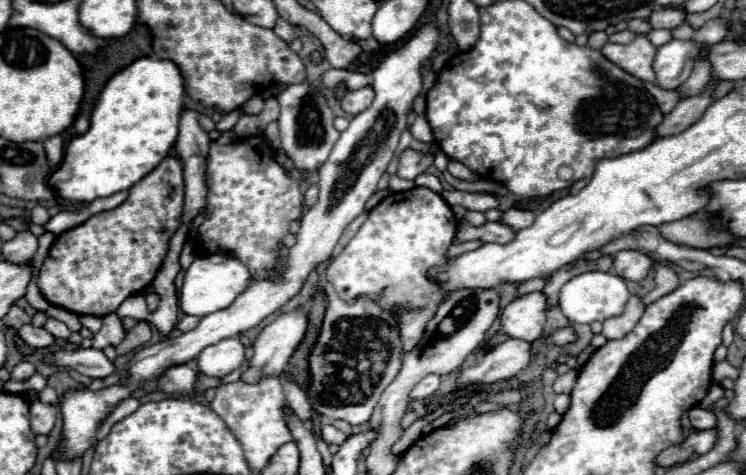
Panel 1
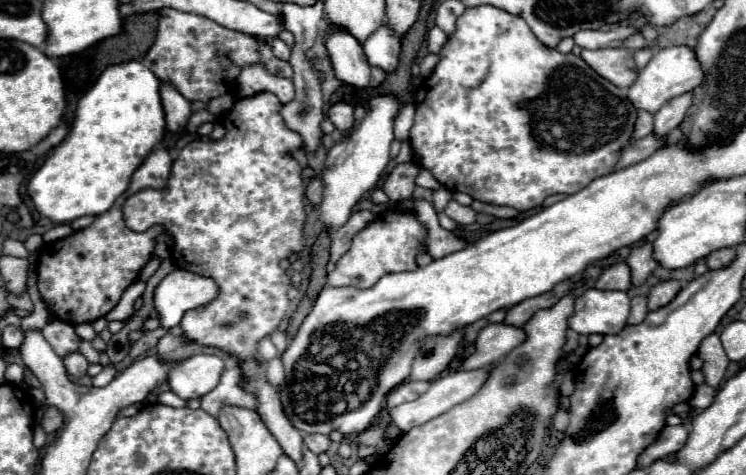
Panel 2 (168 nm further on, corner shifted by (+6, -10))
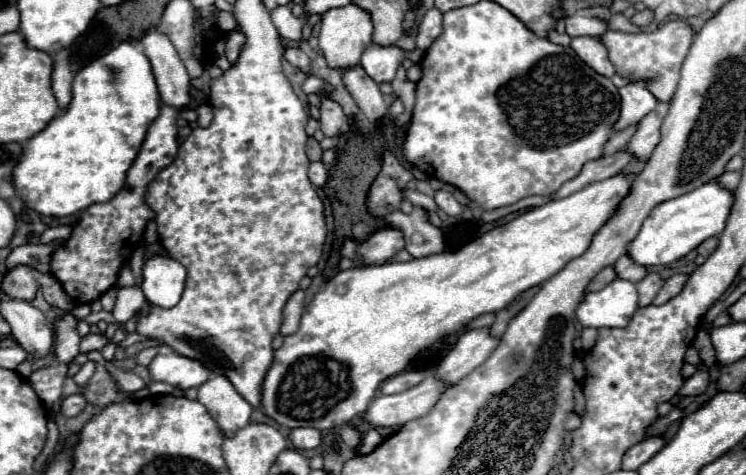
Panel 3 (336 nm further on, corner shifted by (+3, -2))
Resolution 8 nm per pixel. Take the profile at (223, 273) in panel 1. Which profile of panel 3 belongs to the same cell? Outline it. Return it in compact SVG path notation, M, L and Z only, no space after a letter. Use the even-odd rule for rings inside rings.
M154 256L144 264L142 274L144 282L140 288L150 304L174 308L180 302L188 274L178 260Z

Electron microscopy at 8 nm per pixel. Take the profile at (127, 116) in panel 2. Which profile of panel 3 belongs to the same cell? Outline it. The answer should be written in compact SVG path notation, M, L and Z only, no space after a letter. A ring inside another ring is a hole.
M122 42L108 54L82 68L72 84L72 102L62 116L56 116L40 134L28 140L20 162L16 164L14 186L26 206L44 216L74 216L80 210L112 200L126 182L126 172L132 166L148 126L160 114L160 94L152 74L152 66L144 52L134 44Z

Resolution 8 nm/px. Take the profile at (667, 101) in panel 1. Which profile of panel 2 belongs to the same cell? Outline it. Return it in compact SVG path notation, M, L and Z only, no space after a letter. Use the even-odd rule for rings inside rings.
M639 110L639 112L637 112L637 122L635 122L635 130L633 130L633 138L631 138L631 142L649 136L651 130L653 130L653 116L651 116L649 112Z

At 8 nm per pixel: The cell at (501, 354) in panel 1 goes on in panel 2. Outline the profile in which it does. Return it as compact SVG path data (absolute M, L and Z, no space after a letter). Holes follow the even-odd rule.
M479 368L479 370L471 370L471 372L449 372L437 380L431 382L429 390L425 394L421 394L419 398L411 400L411 402L405 402L401 406L395 406L395 408L389 408L389 416L391 416L391 422L401 430L401 432L409 432L411 428L415 426L421 426L441 414L445 414L445 410L451 410L453 406L469 400L485 382L489 374L489 368Z

